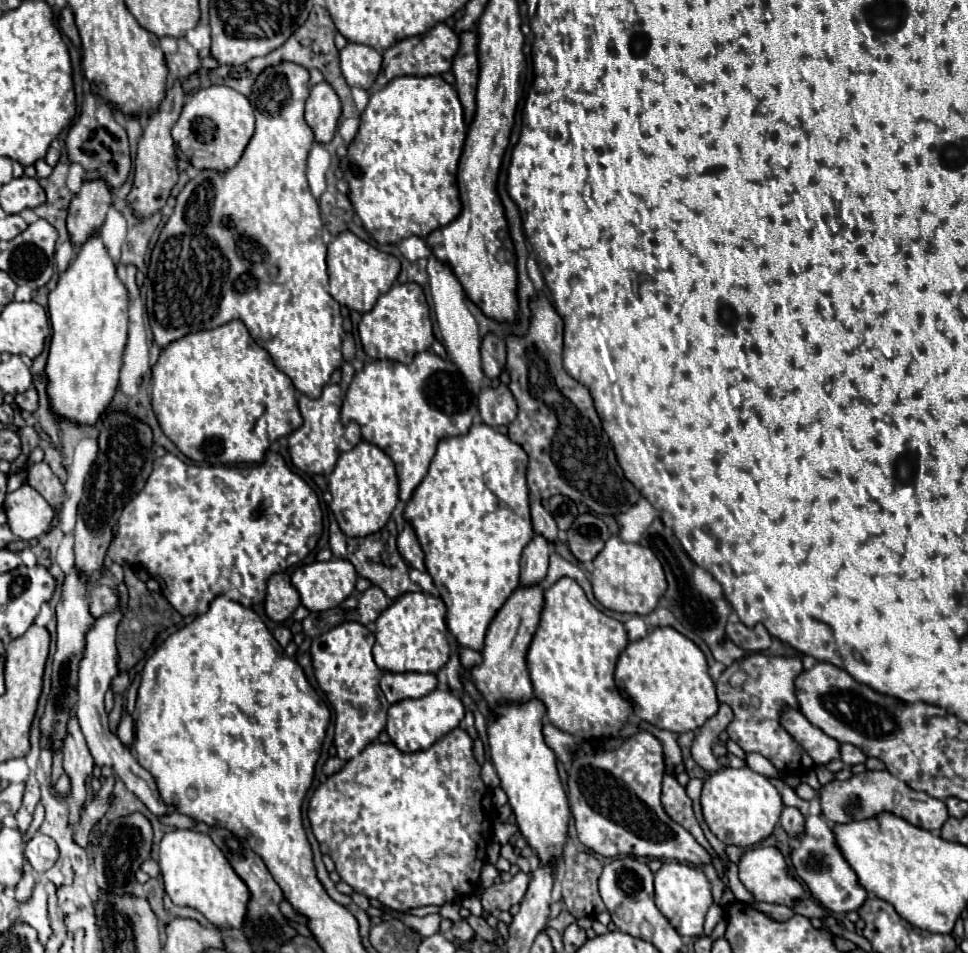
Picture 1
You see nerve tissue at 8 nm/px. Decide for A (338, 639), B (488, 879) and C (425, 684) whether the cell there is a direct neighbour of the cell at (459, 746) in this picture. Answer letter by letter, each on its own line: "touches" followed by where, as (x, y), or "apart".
A: touches (361, 750)
B: touches (480, 873)
C: apart

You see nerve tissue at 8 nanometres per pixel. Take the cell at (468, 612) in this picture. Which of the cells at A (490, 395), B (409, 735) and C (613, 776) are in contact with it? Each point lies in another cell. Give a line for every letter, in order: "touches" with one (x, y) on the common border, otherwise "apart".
A: touches (487, 424)
B: apart
C: apart

